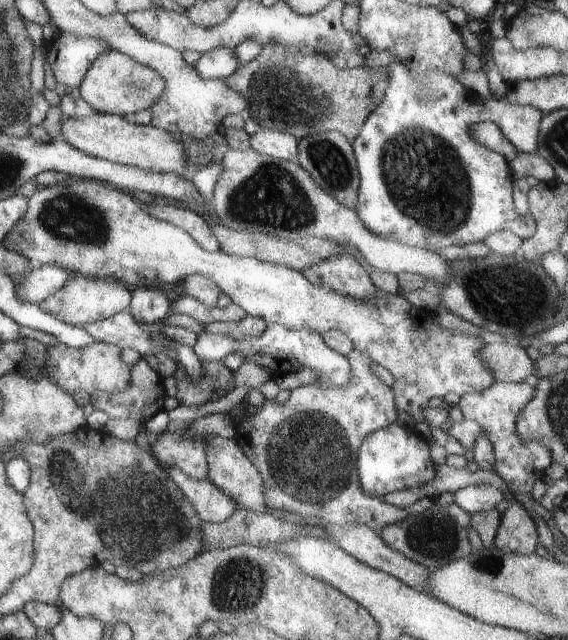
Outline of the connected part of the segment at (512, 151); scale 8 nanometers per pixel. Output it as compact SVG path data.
M482 122L482 124L474 124L468 128L470 132L470 138L476 140L480 146L486 146L494 152L498 152L506 162L514 160L518 150L512 146L512 142L508 142L504 136L502 136L502 130L500 126L492 124L492 122Z

